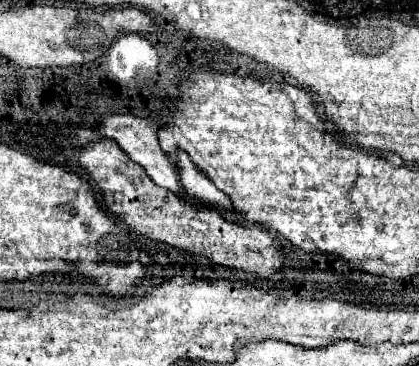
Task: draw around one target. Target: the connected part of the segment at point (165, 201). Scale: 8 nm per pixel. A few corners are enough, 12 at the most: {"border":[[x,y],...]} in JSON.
{"border":[[100,139],[80,151],[108,211],[138,233],[270,279],[266,229],[158,187]]}

